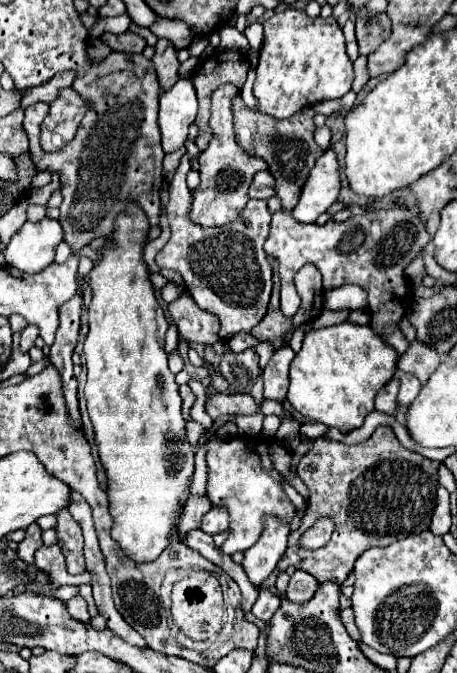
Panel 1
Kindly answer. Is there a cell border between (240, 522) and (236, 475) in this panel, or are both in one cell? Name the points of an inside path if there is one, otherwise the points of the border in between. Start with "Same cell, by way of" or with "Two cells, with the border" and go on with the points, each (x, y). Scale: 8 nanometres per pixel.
Same cell, by way of (253, 506)

